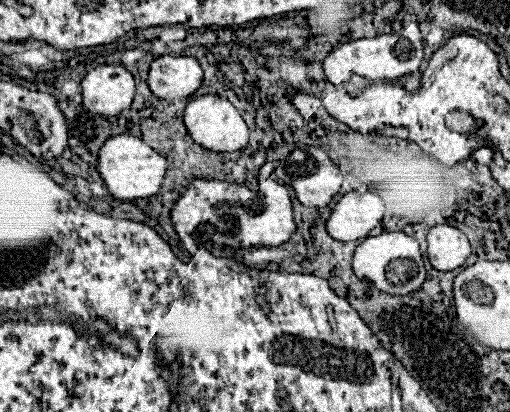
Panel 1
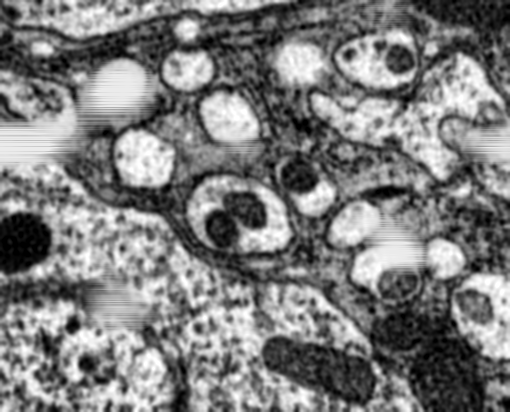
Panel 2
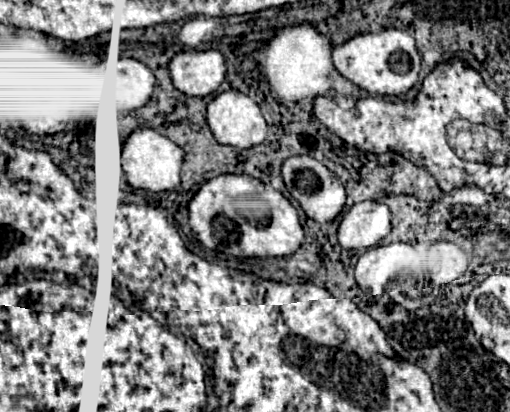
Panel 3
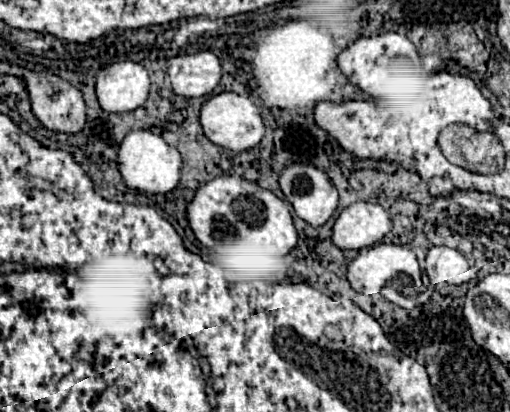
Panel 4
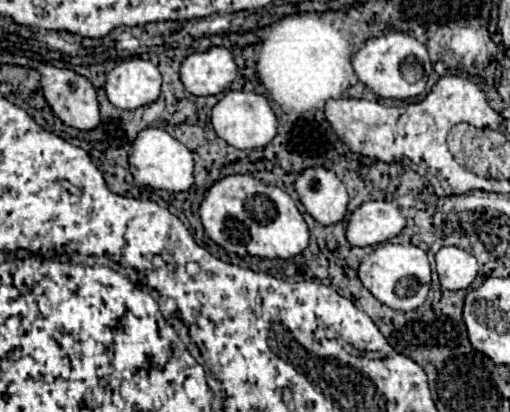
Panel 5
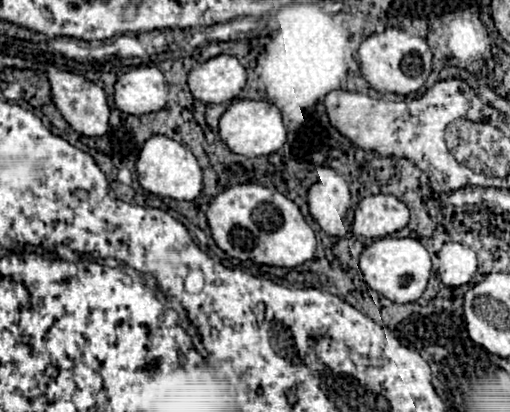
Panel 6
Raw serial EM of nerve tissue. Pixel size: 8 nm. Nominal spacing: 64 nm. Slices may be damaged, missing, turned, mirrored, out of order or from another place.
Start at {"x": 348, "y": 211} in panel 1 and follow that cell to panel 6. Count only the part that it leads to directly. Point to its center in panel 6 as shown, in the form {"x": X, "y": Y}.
{"x": 377, "y": 217}

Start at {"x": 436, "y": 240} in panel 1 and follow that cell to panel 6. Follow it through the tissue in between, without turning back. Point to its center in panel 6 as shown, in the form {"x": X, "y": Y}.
{"x": 457, "y": 265}

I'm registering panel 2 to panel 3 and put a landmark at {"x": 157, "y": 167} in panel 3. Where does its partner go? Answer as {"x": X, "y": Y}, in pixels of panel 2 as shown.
{"x": 155, "y": 166}

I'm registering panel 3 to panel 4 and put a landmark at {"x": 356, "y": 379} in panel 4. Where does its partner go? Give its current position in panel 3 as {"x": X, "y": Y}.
{"x": 360, "y": 381}

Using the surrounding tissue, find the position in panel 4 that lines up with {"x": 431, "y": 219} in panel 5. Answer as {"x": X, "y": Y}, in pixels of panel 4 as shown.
{"x": 424, "y": 221}

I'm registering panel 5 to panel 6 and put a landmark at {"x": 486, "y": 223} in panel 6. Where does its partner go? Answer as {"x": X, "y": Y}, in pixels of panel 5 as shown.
{"x": 489, "y": 230}

